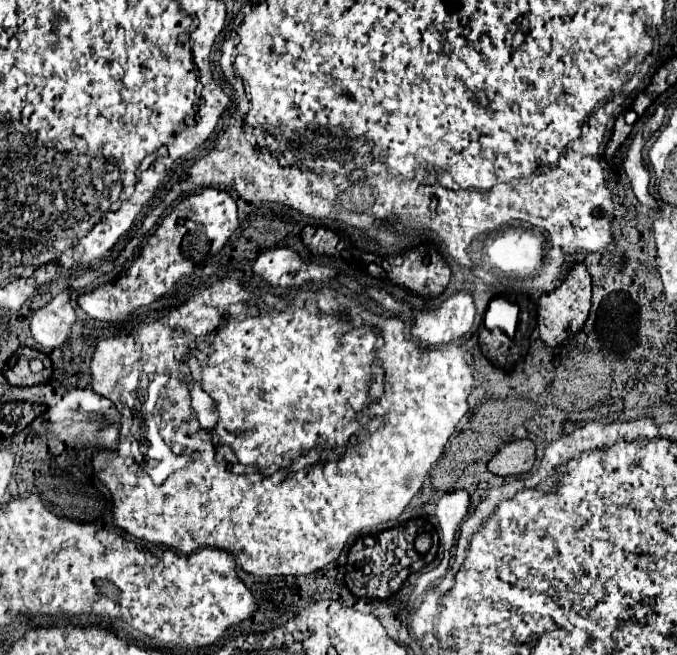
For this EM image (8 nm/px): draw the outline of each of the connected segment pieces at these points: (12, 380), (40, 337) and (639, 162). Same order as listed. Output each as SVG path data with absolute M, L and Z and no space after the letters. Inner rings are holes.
M20 347L14 357L6 363L4 367L4 377L8 379L10 385L16 387L32 387L32 385L44 385L52 379L52 361L48 359L46 353L40 353L30 347ZM40 359L44 363L44 369L40 373L30 371L30 361Z
M64 291L56 295L46 307L34 311L30 329L32 337L42 345L42 347L60 347L68 341L70 329L76 321L76 311L72 307L70 293Z
M646 129L636 133L636 137L628 149L626 161L624 161L624 171L632 183L632 191L638 197L638 201L642 205L650 205L652 209L658 209L656 199L650 197L650 175L648 175L648 167L644 163L644 155L642 155L642 149L646 143L644 133L646 133Z

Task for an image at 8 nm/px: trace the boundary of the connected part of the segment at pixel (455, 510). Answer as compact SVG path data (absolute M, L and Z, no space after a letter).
M466 491L446 493L438 501L436 517L438 517L440 529L442 529L442 547L454 545L456 531L458 531L460 523L464 521L464 517L468 515L468 507L470 507L470 497Z

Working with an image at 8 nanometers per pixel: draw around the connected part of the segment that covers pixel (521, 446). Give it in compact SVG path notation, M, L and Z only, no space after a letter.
M530 439L514 441L490 459L488 471L494 475L500 475L500 477L522 475L532 469L534 459L536 459L536 447Z

